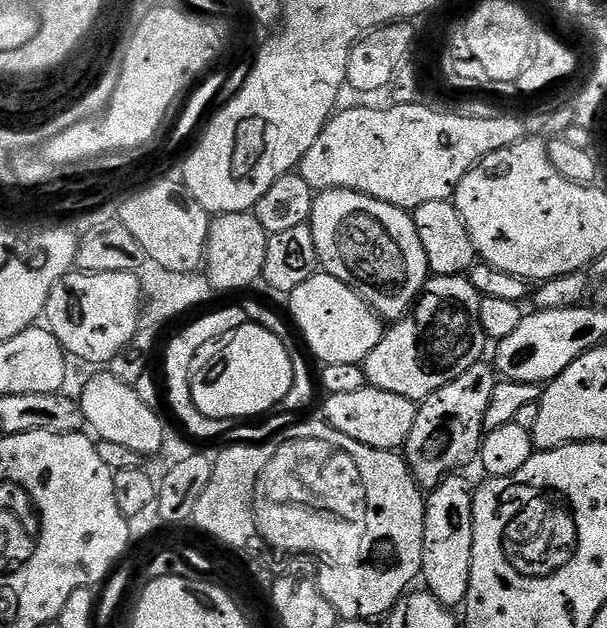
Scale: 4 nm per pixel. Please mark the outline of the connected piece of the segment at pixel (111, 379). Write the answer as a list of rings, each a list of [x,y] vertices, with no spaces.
[[[103,373],[92,376],[83,385],[80,402],[86,427],[101,442],[124,445],[124,449],[132,449],[140,456],[149,457],[161,449],[162,442],[166,439],[166,431],[162,428],[161,417],[136,392],[138,391],[133,386],[118,380],[114,375]]]

